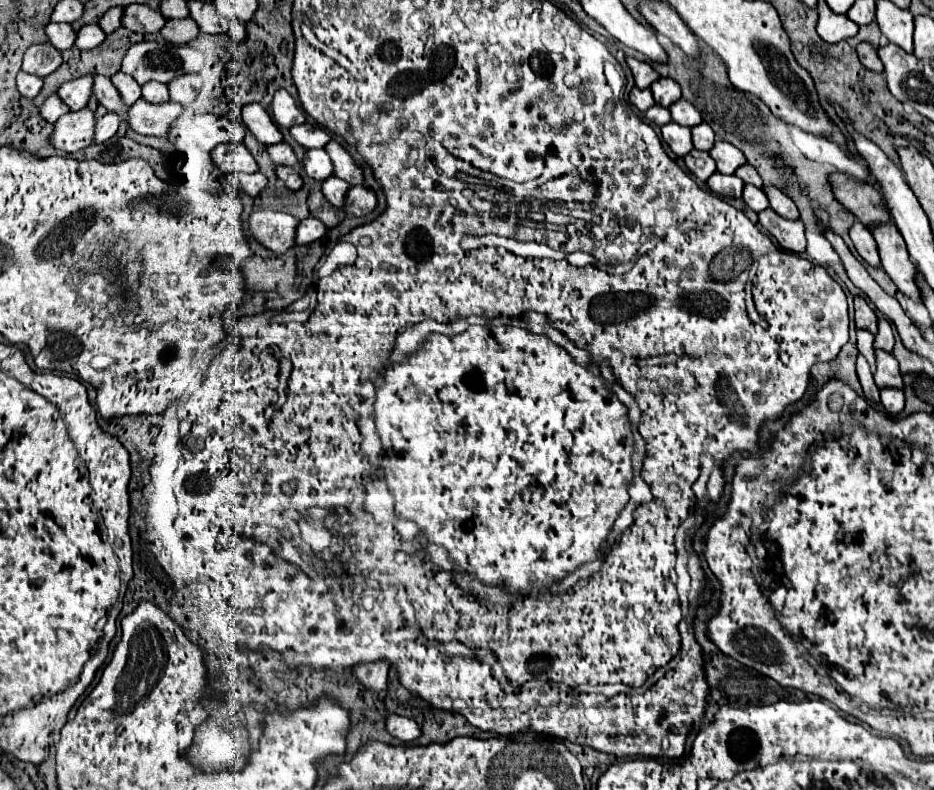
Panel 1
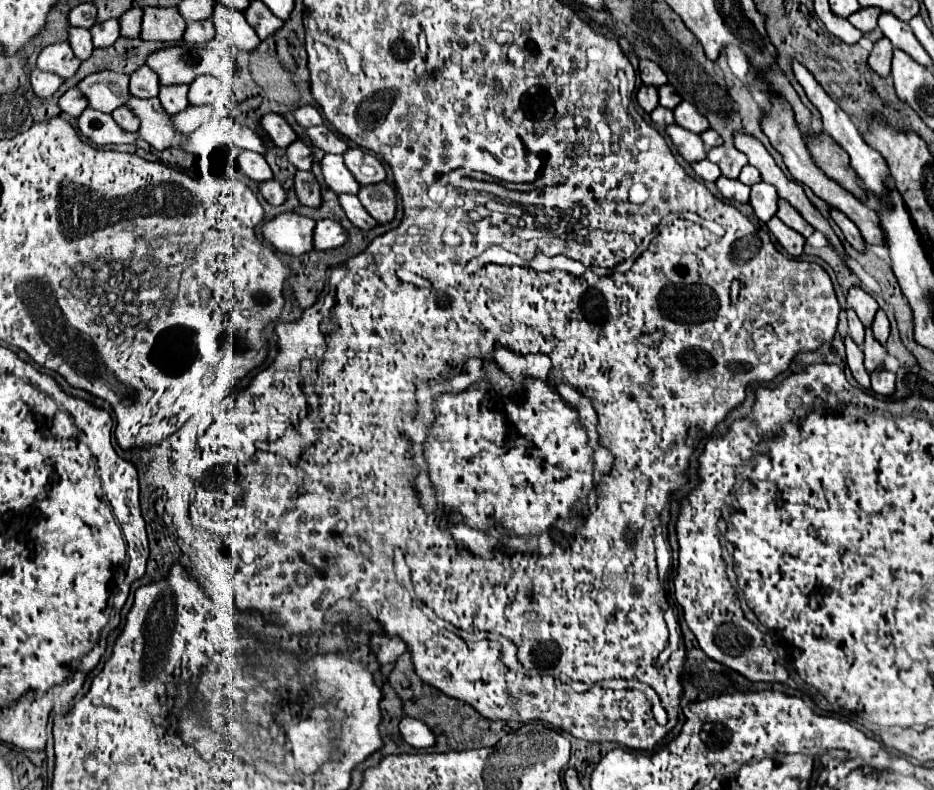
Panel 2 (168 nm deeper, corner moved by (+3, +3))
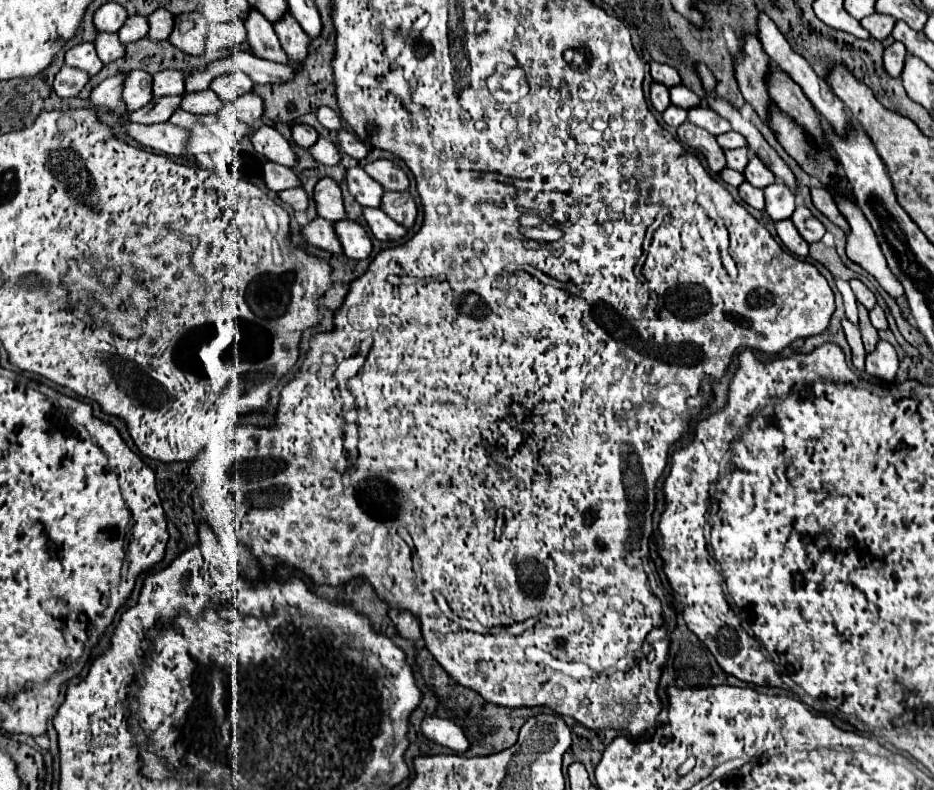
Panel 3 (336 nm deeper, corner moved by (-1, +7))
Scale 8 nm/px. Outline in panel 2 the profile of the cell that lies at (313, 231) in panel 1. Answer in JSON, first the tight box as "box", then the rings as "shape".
{"box":[314,219,348,249],"shape":[[[320,219],[314,229],[314,247],[316,249],[338,249],[348,241],[342,225],[332,219]]]}

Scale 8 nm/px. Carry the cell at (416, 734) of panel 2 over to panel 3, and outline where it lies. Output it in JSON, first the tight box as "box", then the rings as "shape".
{"box":[420,717,468,753],"shape":[[[424,717],[420,723],[422,735],[438,745],[444,745],[456,753],[464,753],[468,749],[468,739],[464,737],[464,733],[458,729],[458,725],[454,725],[448,719],[440,719],[440,717]]]}

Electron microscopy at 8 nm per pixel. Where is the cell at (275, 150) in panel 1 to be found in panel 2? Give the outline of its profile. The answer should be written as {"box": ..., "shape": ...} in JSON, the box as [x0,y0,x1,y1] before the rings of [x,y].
{"box":[286,139,314,171],"shape":[[[298,139],[298,141],[294,141],[294,143],[286,149],[286,155],[288,155],[288,159],[290,159],[290,163],[292,163],[294,167],[304,169],[304,171],[310,171],[310,169],[312,169],[314,159],[312,159],[312,147],[310,147],[310,143]]]}

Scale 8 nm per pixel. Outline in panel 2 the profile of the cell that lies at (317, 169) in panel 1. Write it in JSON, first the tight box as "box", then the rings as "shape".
{"box":[322,153,360,195],"shape":[[[332,153],[326,155],[322,159],[322,173],[324,173],[324,179],[330,185],[330,189],[336,191],[338,195],[340,193],[358,195],[360,183],[354,181],[352,173],[348,171],[348,167],[342,161],[342,155],[332,155]]]}

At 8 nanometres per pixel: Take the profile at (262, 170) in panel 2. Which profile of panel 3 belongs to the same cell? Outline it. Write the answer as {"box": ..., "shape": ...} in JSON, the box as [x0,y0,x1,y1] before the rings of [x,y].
{"box":[262,161,300,191],"shape":[[[266,161],[262,165],[262,173],[264,173],[264,183],[270,191],[284,191],[290,187],[298,187],[300,181],[298,177],[292,173],[292,169],[284,167],[284,165],[276,165],[272,161]]]}

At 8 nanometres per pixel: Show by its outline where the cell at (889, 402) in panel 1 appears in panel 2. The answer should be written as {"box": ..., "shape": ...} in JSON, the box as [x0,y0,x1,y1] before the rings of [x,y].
{"box":[870,367,894,397],"shape":[[[884,367],[874,369],[870,379],[872,379],[872,391],[874,393],[884,395],[884,397],[890,397],[894,393],[894,373],[890,373],[888,369],[884,369]]]}

